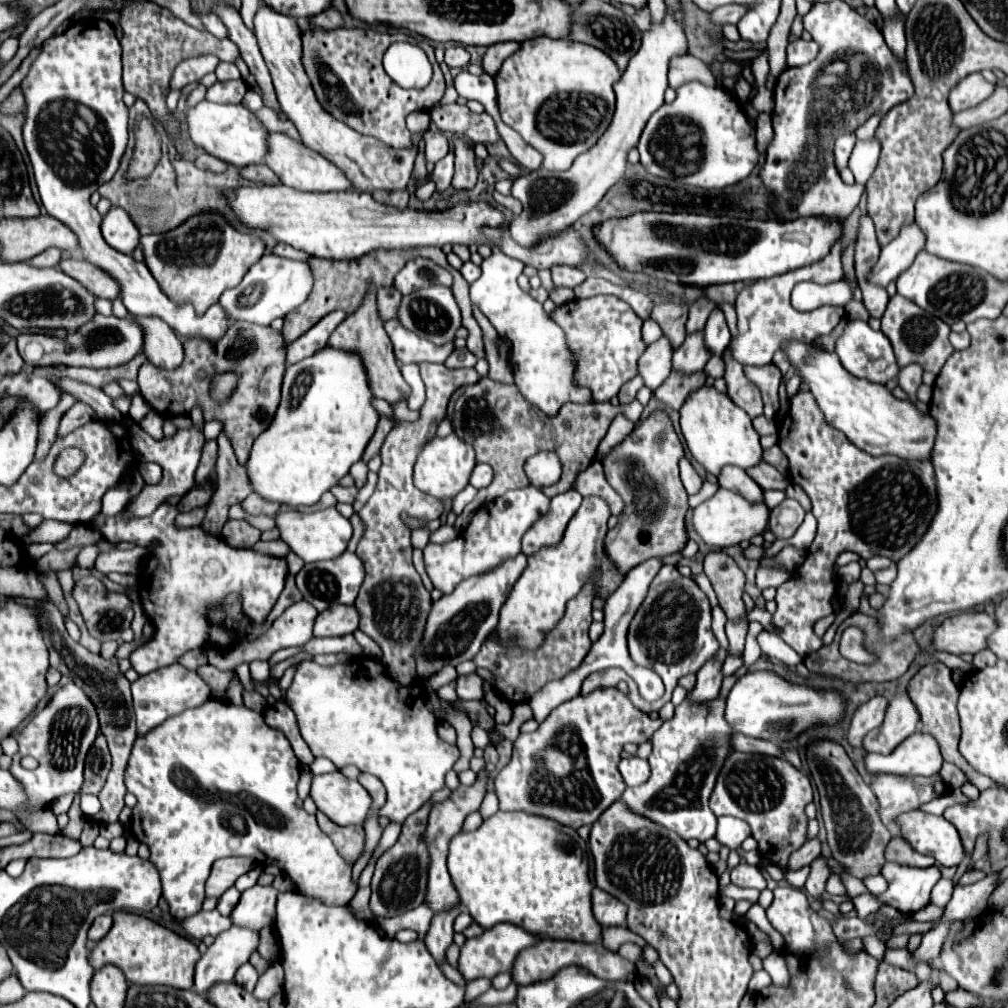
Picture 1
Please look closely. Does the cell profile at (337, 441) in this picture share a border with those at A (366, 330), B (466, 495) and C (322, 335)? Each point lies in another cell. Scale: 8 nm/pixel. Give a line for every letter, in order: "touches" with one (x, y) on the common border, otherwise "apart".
A: touches (358, 360)
B: apart
C: touches (307, 357)

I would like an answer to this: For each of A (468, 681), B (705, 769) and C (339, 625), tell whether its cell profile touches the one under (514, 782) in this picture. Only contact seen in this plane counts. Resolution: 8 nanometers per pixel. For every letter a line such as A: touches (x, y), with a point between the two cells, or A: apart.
A: apart
B: touches (656, 729)
C: apart

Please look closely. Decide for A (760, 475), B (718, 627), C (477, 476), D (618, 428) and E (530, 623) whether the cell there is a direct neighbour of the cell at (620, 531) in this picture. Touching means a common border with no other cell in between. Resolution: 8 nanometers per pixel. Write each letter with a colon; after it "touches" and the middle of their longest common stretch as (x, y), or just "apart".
A: apart
B: apart
C: apart
D: touches (618, 445)
E: touches (607, 556)

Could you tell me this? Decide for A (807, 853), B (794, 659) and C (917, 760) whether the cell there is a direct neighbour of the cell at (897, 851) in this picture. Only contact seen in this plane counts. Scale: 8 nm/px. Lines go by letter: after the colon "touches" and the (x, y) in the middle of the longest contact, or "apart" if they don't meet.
A: apart
B: apart
C: apart

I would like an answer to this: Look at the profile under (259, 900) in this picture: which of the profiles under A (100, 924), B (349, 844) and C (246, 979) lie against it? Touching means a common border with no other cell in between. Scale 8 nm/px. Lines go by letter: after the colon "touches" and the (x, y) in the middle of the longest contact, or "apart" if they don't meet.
A: apart
B: apart
C: apart

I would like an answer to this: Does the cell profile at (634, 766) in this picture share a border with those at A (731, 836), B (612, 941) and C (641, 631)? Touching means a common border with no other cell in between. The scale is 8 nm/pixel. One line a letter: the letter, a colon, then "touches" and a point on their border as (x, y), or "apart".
A: apart
B: apart
C: apart

